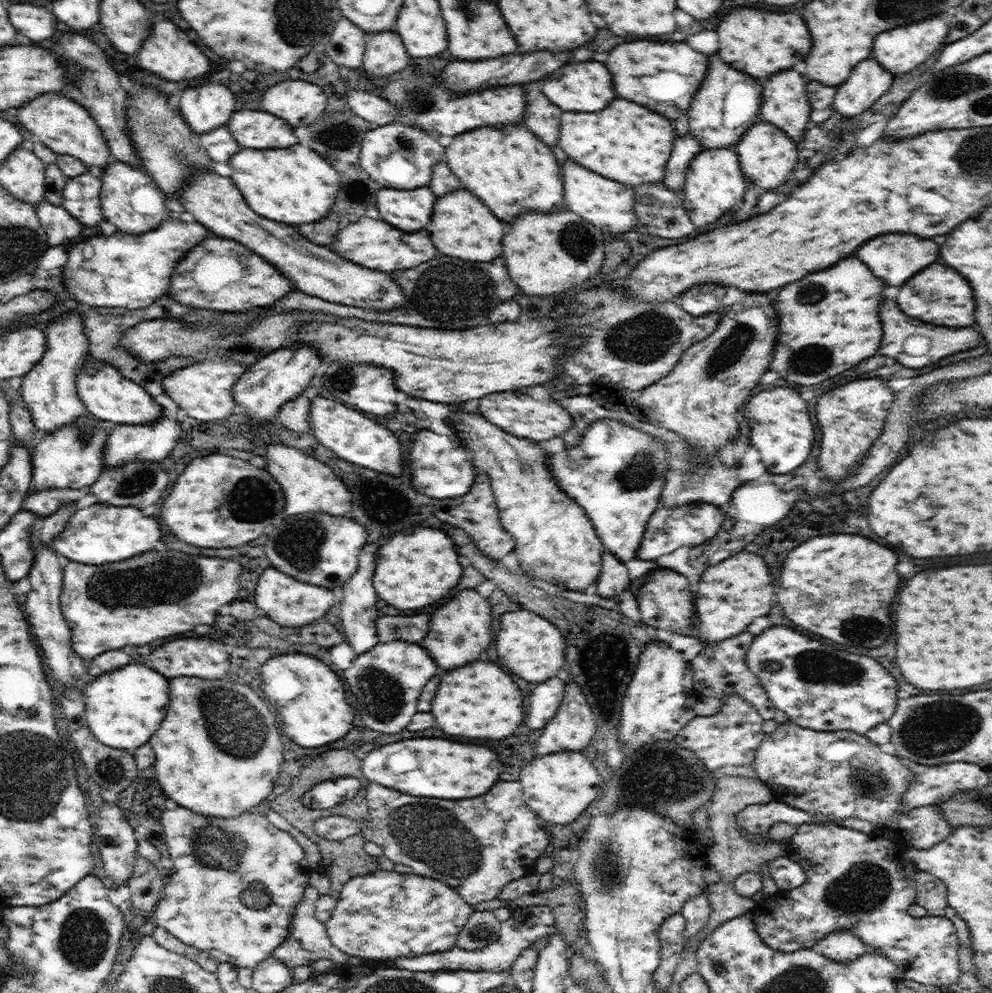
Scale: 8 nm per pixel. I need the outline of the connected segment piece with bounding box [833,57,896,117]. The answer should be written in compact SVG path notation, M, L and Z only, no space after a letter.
M874 57L860 62L850 78L837 86L833 107L843 117L853 117L875 106L877 100L892 86L896 77Z

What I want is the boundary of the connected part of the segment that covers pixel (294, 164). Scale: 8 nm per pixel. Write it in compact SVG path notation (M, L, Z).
M296 143L276 150L246 150L241 148L229 162L232 180L236 182L246 204L260 216L286 222L310 224L331 214L340 182L338 172L314 150Z

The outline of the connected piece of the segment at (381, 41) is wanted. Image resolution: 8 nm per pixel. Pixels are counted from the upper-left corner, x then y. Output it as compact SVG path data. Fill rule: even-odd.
M397 31L368 34L363 68L374 76L389 76L409 65L408 54Z

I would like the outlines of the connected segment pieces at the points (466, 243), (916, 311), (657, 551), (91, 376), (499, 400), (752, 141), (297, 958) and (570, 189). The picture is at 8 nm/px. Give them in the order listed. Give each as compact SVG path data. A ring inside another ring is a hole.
M454 190L436 200L434 220L430 222L430 234L438 252L462 258L463 261L490 262L502 254L502 222L494 218L488 206L482 200L474 198L474 194L470 194L468 190Z
M930 264L926 270L922 270L920 274L916 274L914 278L910 278L910 282L906 282L900 292L898 292L898 306L902 308L902 312L906 312L912 318L924 320L924 322L936 322L940 326L950 326L950 328L964 328L964 326L972 326L974 324L974 312L976 312L976 300L972 294L970 284L950 266L946 264ZM924 290L936 290L936 300L924 300L922 292Z
M690 501L684 506L659 504L648 519L646 530L637 550L640 560L656 561L662 554L670 554L680 546L696 546L708 542L723 526L724 512L711 502Z
M91 358L77 374L77 393L88 413L118 425L147 425L164 415L163 406L137 382L126 378L113 364Z
M497 392L487 394L480 399L478 410L492 424L499 426L502 430L517 436L518 438L529 439L532 442L550 440L555 436L562 436L568 429L573 427L573 420L570 413L556 400L536 400L530 396L524 396L520 392Z
M761 118L756 121L733 147L738 153L742 173L751 180L753 186L762 190L775 191L791 179L794 166L798 160L797 144L777 126Z
M307 884L302 900L298 902L298 906L294 910L292 920L290 921L290 932L286 940L271 952L272 956L279 958L290 969L304 964L308 965L320 959L330 959L337 965L348 963L350 956L334 946L334 943L328 937L325 923L320 922L316 918L315 904L319 898L318 890Z
M566 160L562 166L562 177L566 206L580 214L586 222L604 230L606 234L629 232L640 225L633 207L635 188L602 178L600 174L594 174L592 170L586 170L570 160Z

